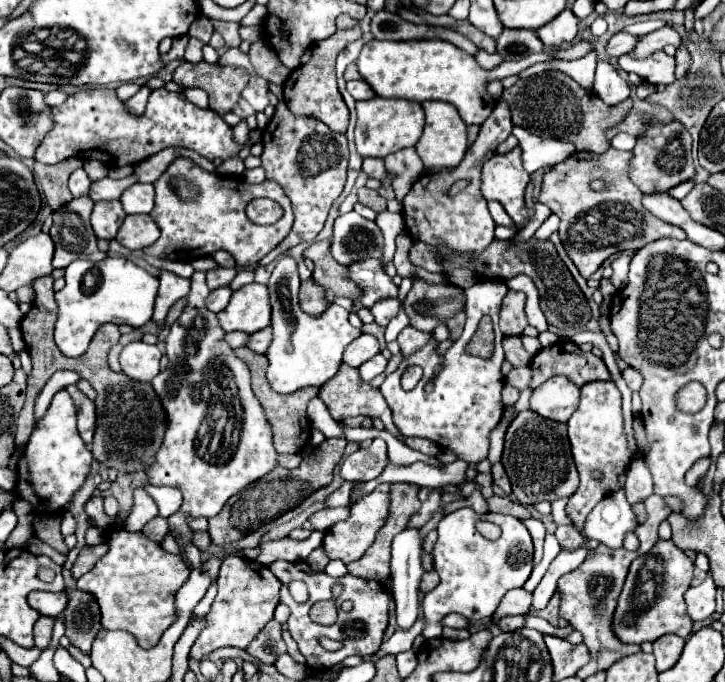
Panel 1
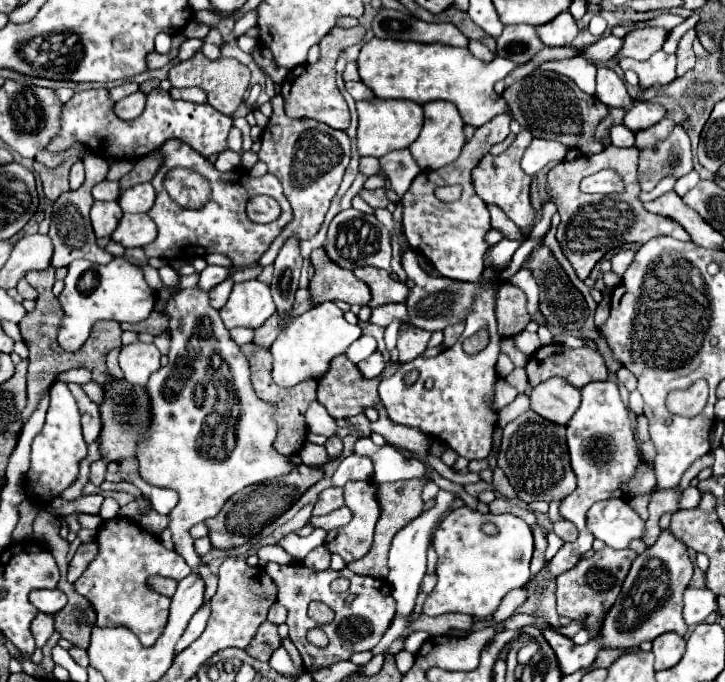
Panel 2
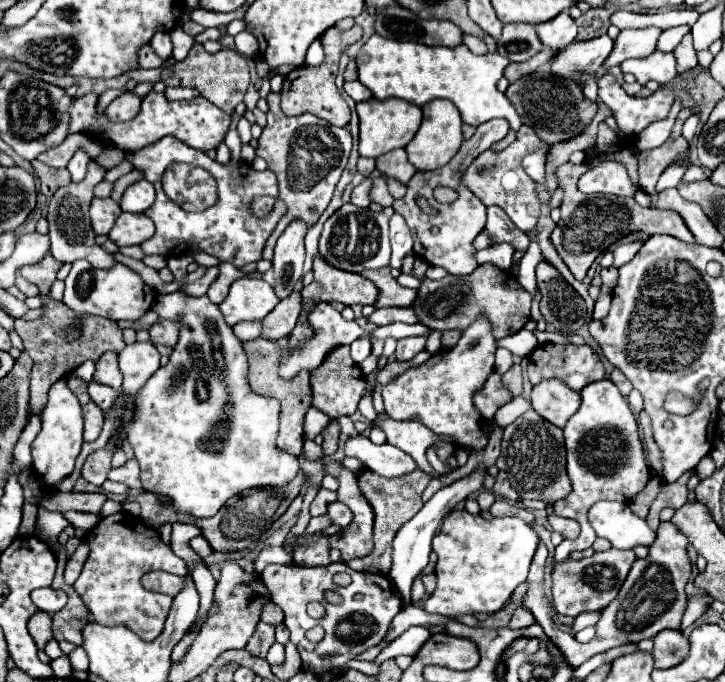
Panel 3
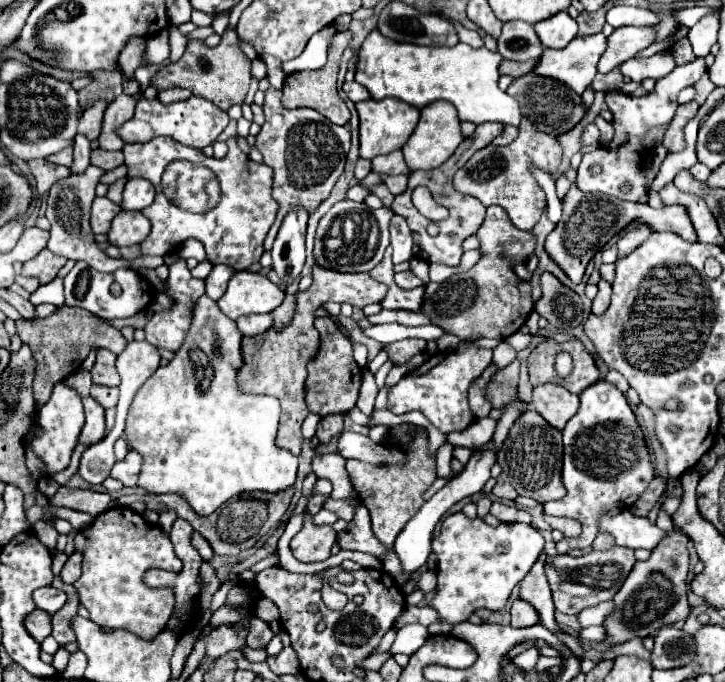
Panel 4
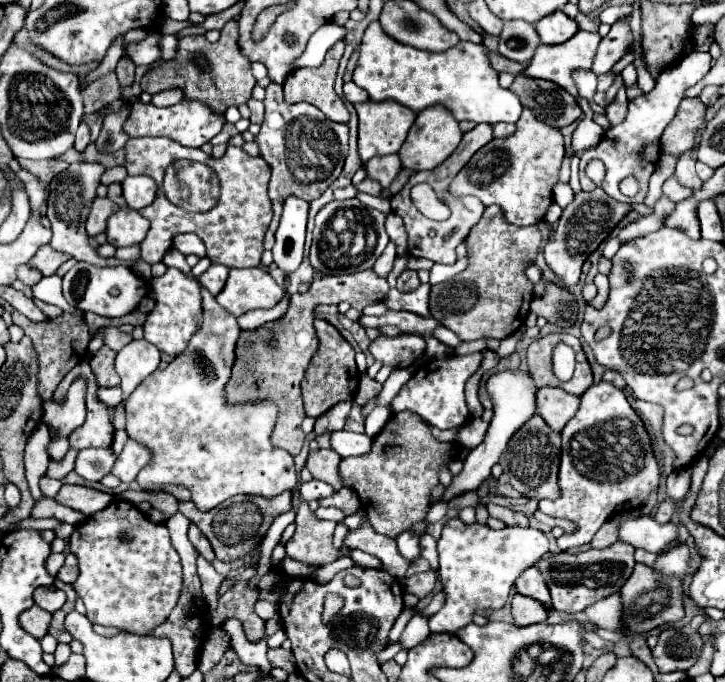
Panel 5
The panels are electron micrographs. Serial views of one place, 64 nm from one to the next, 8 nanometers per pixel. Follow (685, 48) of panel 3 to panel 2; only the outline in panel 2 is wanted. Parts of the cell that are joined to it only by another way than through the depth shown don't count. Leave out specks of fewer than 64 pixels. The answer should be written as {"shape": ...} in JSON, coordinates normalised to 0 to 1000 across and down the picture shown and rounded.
{"shape":[[[952,41],[935,65],[935,76],[932,76],[932,82],[935,82],[935,100],[932,100],[935,111],[943,111],[943,103],[952,103],[960,91],[960,79],[954,73],[957,56],[960,56],[960,41]]]}

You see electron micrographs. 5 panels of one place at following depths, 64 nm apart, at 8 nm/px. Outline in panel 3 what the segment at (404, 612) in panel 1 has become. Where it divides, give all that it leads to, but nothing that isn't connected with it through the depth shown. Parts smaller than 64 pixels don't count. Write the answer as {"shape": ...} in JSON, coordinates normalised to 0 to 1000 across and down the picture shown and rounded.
{"shape":[[[657,689],[657,692],[651,692],[648,698],[643,698],[643,701],[637,701],[637,704],[629,704],[626,710],[621,710],[621,713],[615,713],[615,716],[607,716],[607,718],[582,742],[582,748],[549,777],[549,783],[546,783],[543,795],[541,795],[541,833],[538,833],[535,848],[541,850],[543,865],[546,865],[546,874],[552,877],[554,889],[560,889],[560,886],[568,883],[568,874],[566,874],[568,856],[571,856],[571,850],[582,842],[582,836],[585,836],[588,827],[590,827],[590,815],[593,815],[593,809],[596,809],[596,789],[599,789],[607,765],[612,762],[612,757],[615,757],[634,733],[643,733],[646,724],[651,724],[654,718],[659,718],[659,716],[668,710],[668,695],[670,695],[670,689]]]}

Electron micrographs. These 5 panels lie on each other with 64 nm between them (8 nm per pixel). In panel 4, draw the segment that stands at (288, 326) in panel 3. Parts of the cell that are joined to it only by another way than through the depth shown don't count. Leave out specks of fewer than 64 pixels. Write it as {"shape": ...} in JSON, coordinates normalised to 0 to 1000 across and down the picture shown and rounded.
{"shape":[[[394,428],[392,443],[381,455],[375,455],[375,481],[381,487],[386,487],[389,481],[394,481],[403,472],[403,466],[406,466],[406,449],[408,449],[408,434]]]}

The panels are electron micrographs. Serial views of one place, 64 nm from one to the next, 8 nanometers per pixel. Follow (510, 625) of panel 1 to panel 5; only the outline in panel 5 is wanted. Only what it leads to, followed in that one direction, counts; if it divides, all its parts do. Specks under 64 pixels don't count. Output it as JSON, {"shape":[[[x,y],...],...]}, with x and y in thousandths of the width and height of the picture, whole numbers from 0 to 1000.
{"shape":[[[712,871],[706,877],[706,903],[712,918],[731,918],[731,915],[750,912],[756,903],[756,894],[748,886],[739,886],[737,880],[728,880]]]}

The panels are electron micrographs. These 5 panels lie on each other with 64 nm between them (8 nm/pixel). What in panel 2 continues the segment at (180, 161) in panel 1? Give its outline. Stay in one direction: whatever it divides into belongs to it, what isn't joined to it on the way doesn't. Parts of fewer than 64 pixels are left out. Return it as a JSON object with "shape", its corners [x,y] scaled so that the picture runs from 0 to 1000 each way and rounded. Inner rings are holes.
{"shape":[[[232,205],[232,211],[226,211],[226,217],[221,217],[221,223],[229,229],[229,235],[210,264],[210,270],[215,276],[215,299],[204,311],[204,317],[218,331],[218,349],[210,358],[199,361],[199,370],[204,378],[218,375],[223,381],[268,381],[276,375],[303,370],[320,381],[323,393],[348,390],[372,364],[372,358],[389,340],[389,334],[403,323],[403,305],[389,282],[386,267],[375,255],[364,255],[361,261],[348,261],[342,252],[334,252],[334,249],[301,252],[292,238],[273,229],[270,223],[265,223],[265,217],[259,217],[257,211],[248,211],[246,205]],[[237,246],[265,246],[273,255],[279,255],[292,276],[292,293],[287,293],[273,308],[251,305],[248,299],[243,299],[232,287],[232,282],[226,279],[226,270],[223,270],[226,258]],[[353,284],[367,284],[367,287],[375,287],[378,293],[383,293],[383,299],[389,305],[389,317],[381,326],[350,328],[342,323],[339,296],[345,293],[345,287],[353,287]]]}

